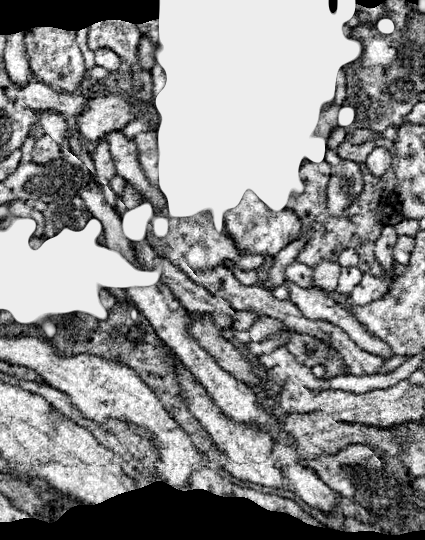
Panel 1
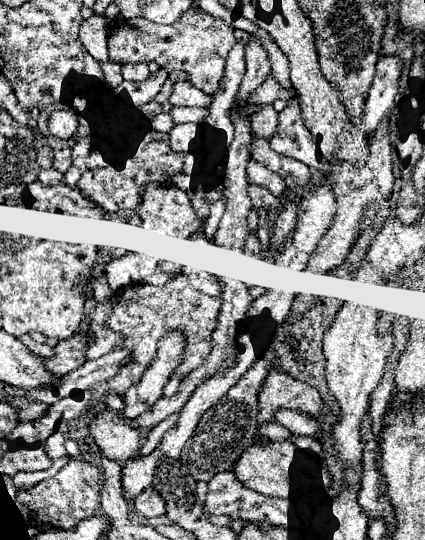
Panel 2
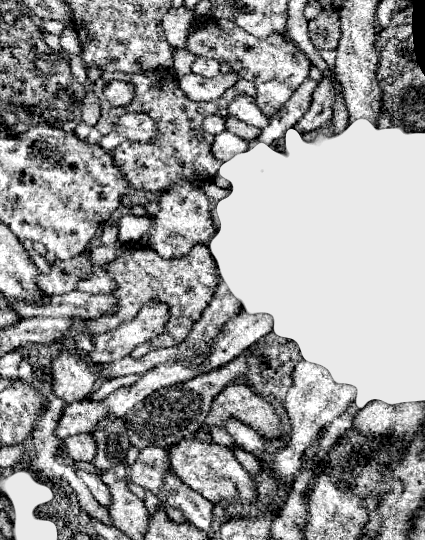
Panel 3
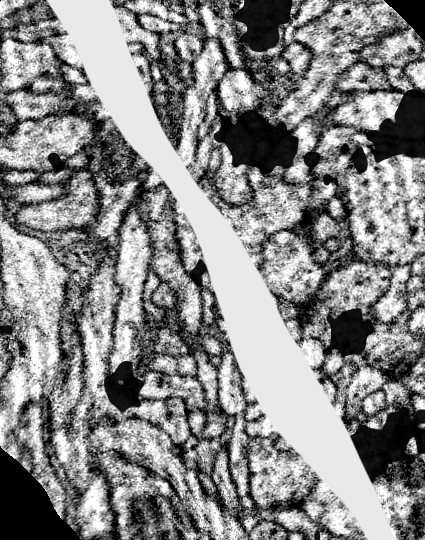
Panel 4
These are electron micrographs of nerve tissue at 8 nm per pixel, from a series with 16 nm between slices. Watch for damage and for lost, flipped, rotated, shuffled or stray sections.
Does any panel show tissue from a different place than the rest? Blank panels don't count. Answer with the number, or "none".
none

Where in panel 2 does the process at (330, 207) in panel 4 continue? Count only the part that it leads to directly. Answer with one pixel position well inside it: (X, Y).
(102, 292)

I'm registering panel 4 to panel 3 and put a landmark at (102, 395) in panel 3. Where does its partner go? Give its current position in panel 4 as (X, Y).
(209, 101)

